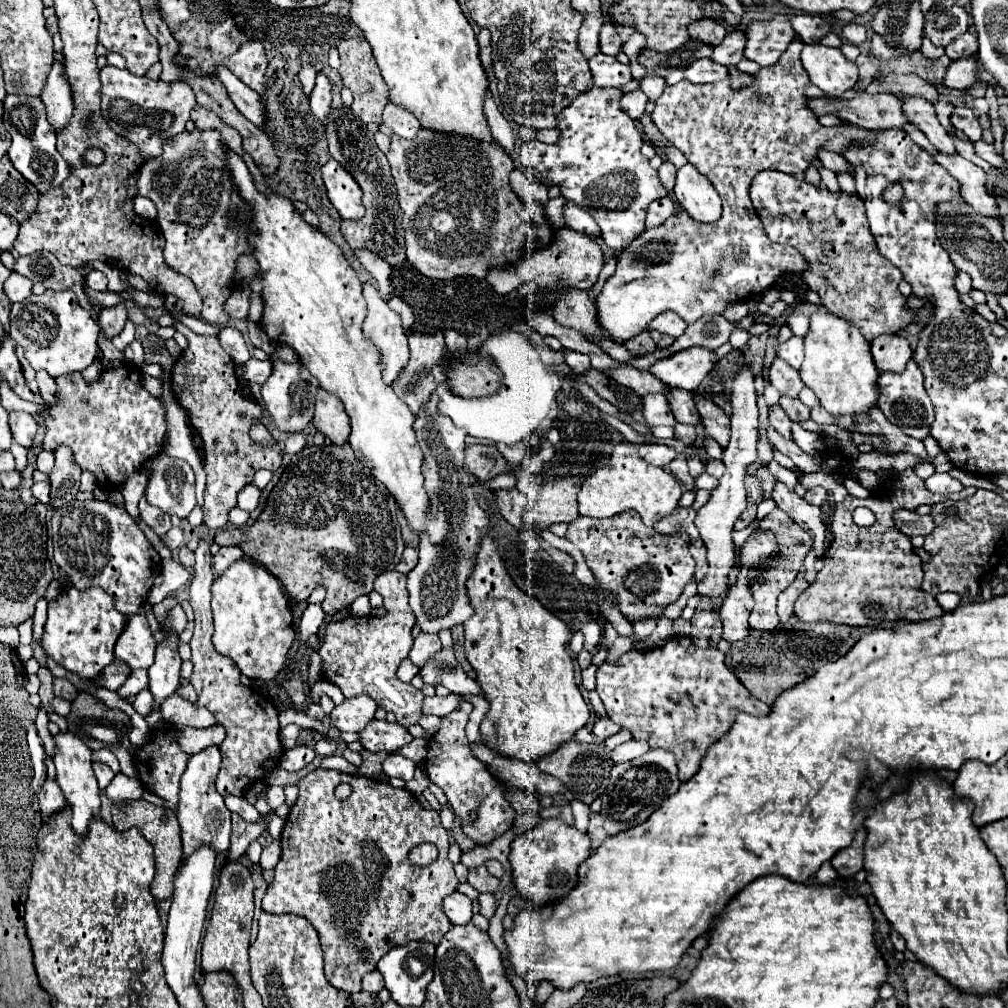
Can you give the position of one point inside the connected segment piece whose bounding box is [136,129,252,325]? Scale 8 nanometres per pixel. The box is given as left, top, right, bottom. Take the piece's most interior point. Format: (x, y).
(205, 224)

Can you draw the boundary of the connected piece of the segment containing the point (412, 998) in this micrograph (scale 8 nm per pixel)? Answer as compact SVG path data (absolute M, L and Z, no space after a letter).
M410 941L406 945L396 945L394 949L390 949L390 953L386 953L386 957L382 957L382 961L378 961L378 971L384 975L386 989L398 1005L422 1005L426 987L434 977L434 955L436 945L428 941Z

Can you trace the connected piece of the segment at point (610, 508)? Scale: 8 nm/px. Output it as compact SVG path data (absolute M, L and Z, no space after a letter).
M628 442L616 445L608 465L598 469L590 477L586 477L586 481L582 483L580 495L578 495L580 515L604 519L604 517L614 517L616 513L634 509L640 513L642 521L648 527L652 527L678 507L678 501L682 495L680 481L670 471L642 461L638 457L637 448L637 444Z

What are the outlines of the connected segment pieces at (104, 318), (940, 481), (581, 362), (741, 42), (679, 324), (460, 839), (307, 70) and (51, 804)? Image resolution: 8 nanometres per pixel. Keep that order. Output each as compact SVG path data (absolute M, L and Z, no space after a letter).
M126 301L114 305L114 307L104 307L100 311L100 327L106 333L106 337L114 337L124 329L124 323L128 321L128 311L126 311Z
M934 473L934 475L930 475L924 481L924 485L926 485L928 491L932 491L932 493L944 493L944 495L958 493L958 491L964 489L962 483L956 481L956 479L952 479L948 473Z
M566 351L566 363L576 371L576 373L584 373L590 369L590 359L584 353L576 353L576 351Z
M732 29L726 33L724 41L714 47L712 59L722 65L736 65L744 59L744 47L746 47L746 33L742 29Z
M664 311L658 317L654 317L654 321L648 325L648 329L650 331L656 329L660 333L668 333L668 335L672 335L676 339L676 337L680 337L684 333L686 323L674 311Z
M456 817L456 821L454 821L454 825L452 825L452 835L454 835L454 839L456 839L456 843L458 843L463 853L475 847L471 839L466 839L466 837L464 837L464 833L462 833L460 825L458 825L458 817Z
M304 65L300 71L298 71L298 79L302 83L302 95L304 97L310 97L312 89L314 89L314 83L316 83L316 75L318 71L312 67L312 65Z
M46 781L38 793L40 799L40 813L44 817L44 821L50 821L58 811L62 811L66 807L66 801L62 797L62 791L58 789L56 781Z

